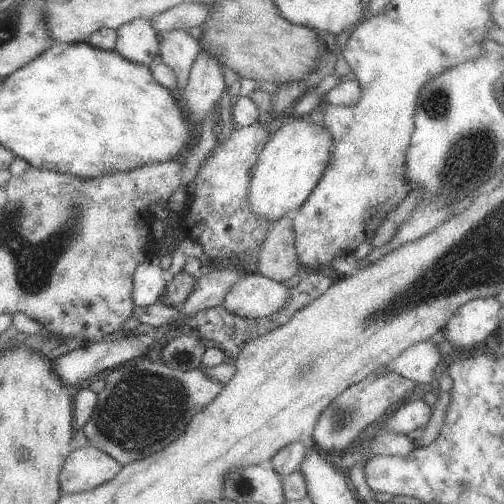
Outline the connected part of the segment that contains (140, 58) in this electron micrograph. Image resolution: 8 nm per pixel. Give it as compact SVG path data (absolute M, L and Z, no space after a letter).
M134 18L117 28L117 39L114 51L116 54L150 67L154 56L159 54L159 40L156 30L148 18Z

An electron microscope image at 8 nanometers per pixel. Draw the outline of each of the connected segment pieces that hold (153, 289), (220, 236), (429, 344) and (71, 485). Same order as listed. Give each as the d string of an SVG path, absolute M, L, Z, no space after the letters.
M160 258L146 259L132 276L132 300L135 306L150 306L162 296L162 290L167 282L162 277L163 268Z
M261 122L235 129L207 154L196 177L188 184L188 202L178 215L176 227L183 230L187 238L202 245L205 260L237 256L243 263L244 272L250 273L257 270L257 256L270 225L250 210L245 198L252 168L270 137Z
M431 339L413 344L410 348L406 348L398 358L389 362L386 367L408 380L414 380L417 384L430 383L434 374L438 374L440 370L438 364L442 356L444 360L448 356L441 354L437 345Z
M88 444L73 450L59 473L61 494L74 494L92 490L111 478L121 468L116 460Z

